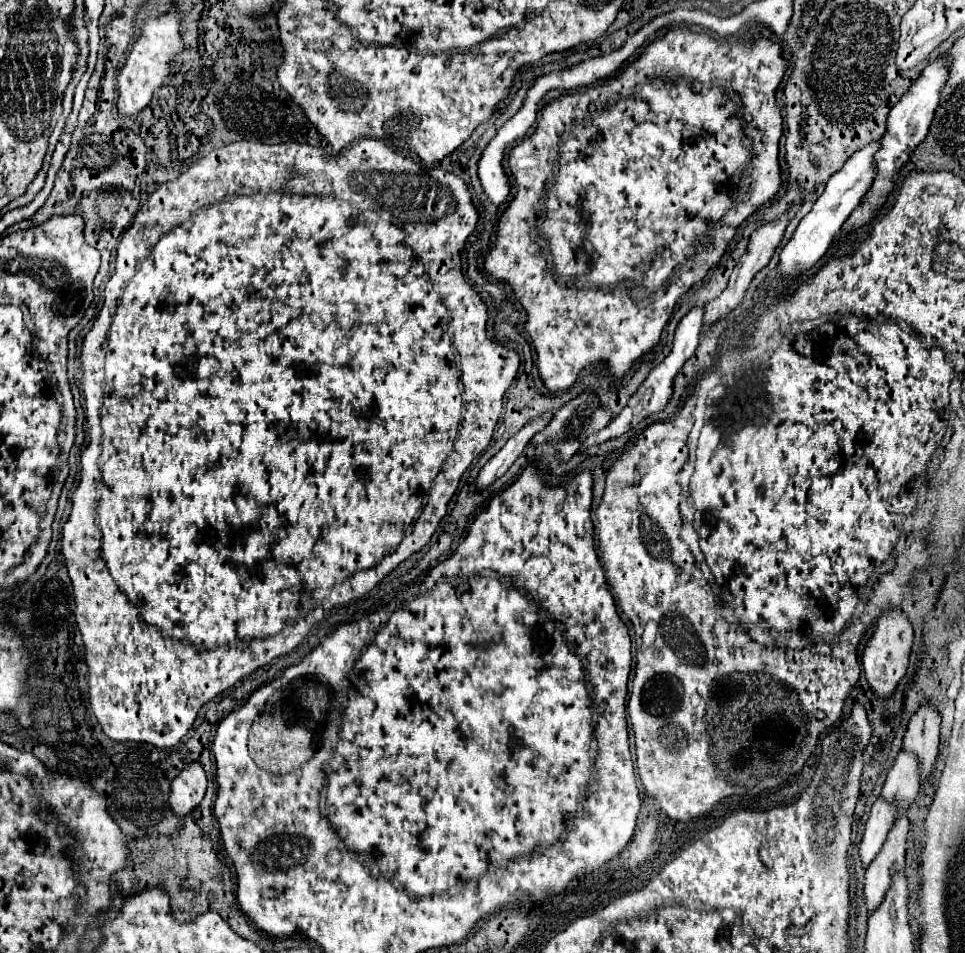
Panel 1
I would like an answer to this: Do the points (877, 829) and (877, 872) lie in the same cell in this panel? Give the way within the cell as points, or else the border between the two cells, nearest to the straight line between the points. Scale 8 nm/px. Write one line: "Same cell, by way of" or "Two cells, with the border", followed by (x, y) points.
Two cells, with the border (866, 868), (870, 866), (870, 863), (882, 850), (888, 833), (893, 829), (898, 816)

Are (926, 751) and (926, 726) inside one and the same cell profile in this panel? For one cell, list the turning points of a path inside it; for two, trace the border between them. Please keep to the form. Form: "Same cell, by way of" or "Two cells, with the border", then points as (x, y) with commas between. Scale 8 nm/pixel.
Same cell, by way of (928, 738)

